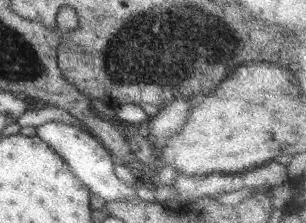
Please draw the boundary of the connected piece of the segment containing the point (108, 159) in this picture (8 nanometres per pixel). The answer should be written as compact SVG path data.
M47 122L37 126L36 136L39 136L46 144L54 146L54 150L62 157L67 165L72 168L74 176L78 176L89 189L91 194L97 194L107 202L124 202L129 198L137 198L135 185L126 184L114 173L116 160L111 152L88 131L71 125L67 122Z

